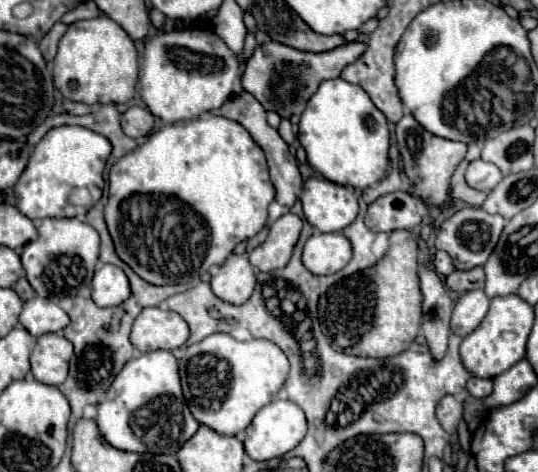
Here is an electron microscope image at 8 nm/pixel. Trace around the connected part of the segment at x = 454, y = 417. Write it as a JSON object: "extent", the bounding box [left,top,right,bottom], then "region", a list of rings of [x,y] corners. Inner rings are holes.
{"extent":[436,395,462,433],"region":[[[446,395],[436,407],[436,419],[446,433],[454,433],[458,429],[458,423],[462,421],[462,403],[456,397]]]}

